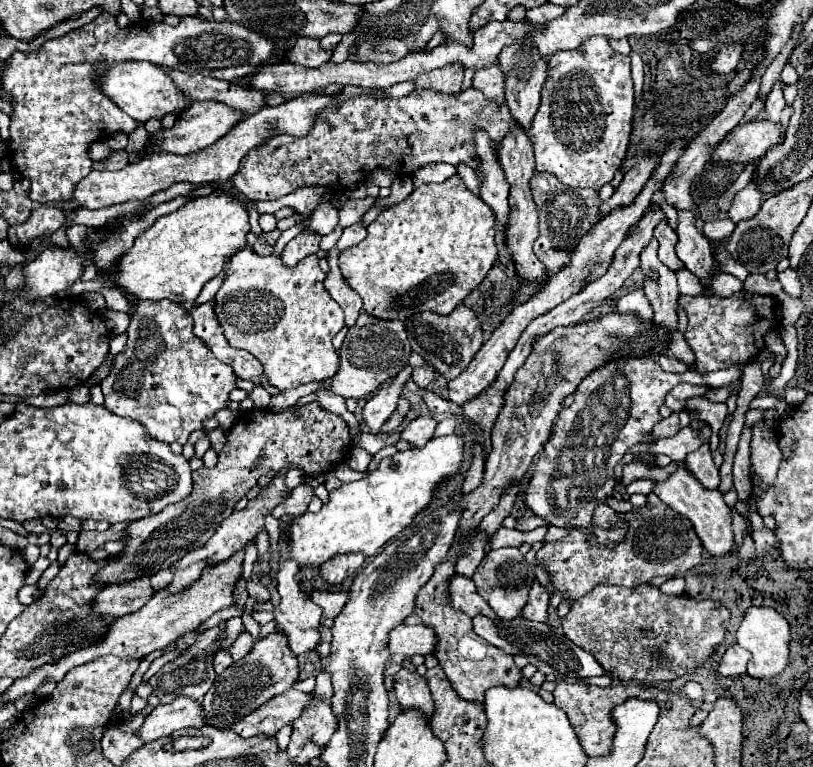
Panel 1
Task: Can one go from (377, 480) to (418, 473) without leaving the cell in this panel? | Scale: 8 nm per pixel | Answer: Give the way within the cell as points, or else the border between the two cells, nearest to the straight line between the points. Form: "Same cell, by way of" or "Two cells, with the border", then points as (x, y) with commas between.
Same cell, by way of (398, 479)

